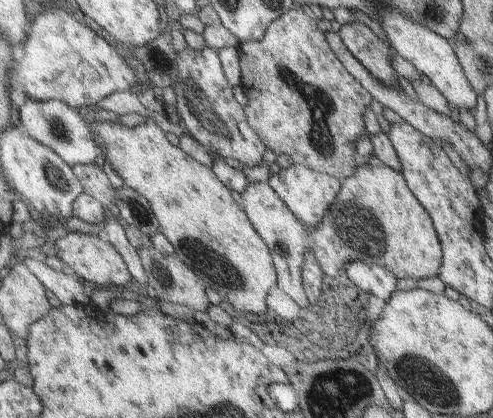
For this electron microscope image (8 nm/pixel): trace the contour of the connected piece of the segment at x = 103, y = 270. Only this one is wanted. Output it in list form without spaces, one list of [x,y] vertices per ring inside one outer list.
[[[69,232],[59,238],[54,246],[58,257],[64,261],[76,275],[97,286],[123,286],[132,281],[131,272],[123,260],[123,256],[115,250],[115,246],[108,242],[102,234],[83,234]]]

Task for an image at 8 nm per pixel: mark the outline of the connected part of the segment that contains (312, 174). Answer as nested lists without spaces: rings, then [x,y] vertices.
[[[294,163],[287,168],[279,169],[277,173],[269,174],[267,184],[279,194],[283,202],[291,208],[291,212],[308,227],[308,230],[317,228],[325,220],[325,216],[327,216],[325,212],[329,212],[329,208],[335,202],[335,198],[339,196],[342,186],[339,178],[335,178],[331,174],[323,174],[323,172],[317,172],[303,164]]]

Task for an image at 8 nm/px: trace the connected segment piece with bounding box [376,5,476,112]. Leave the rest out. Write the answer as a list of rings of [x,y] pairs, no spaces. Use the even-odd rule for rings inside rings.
[[[383,5],[376,11],[378,23],[392,51],[415,67],[418,74],[424,74],[446,103],[455,109],[473,112],[476,106],[476,95],[459,65],[459,51],[453,51],[445,38],[417,24],[415,20],[401,16],[401,12],[397,12],[389,5]]]

